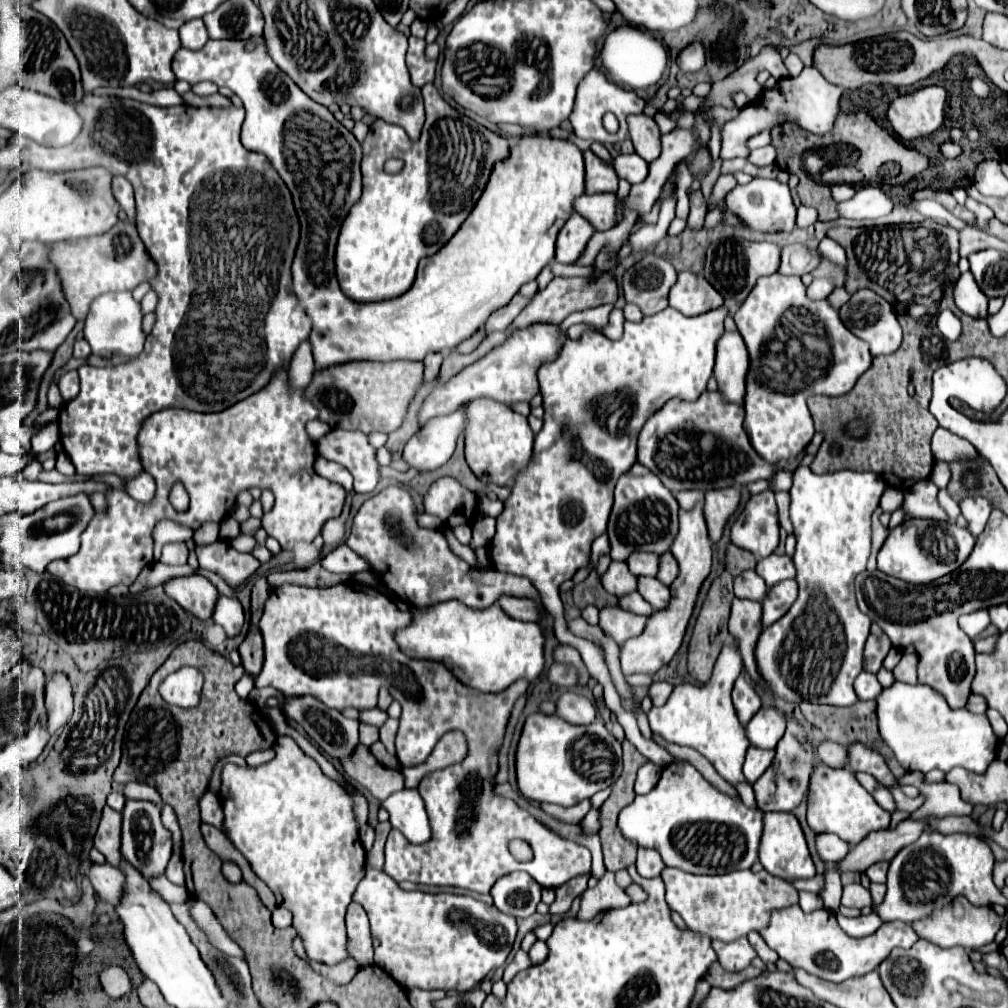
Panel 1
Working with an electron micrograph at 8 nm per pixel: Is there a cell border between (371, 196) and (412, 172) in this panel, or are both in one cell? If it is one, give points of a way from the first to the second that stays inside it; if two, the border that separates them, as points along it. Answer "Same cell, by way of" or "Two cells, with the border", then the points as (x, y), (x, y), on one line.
Same cell, by way of (396, 195)

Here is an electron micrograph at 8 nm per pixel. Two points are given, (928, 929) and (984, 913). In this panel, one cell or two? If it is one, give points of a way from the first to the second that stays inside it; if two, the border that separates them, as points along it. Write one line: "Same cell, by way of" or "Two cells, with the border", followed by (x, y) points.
Same cell, by way of (945, 933)

